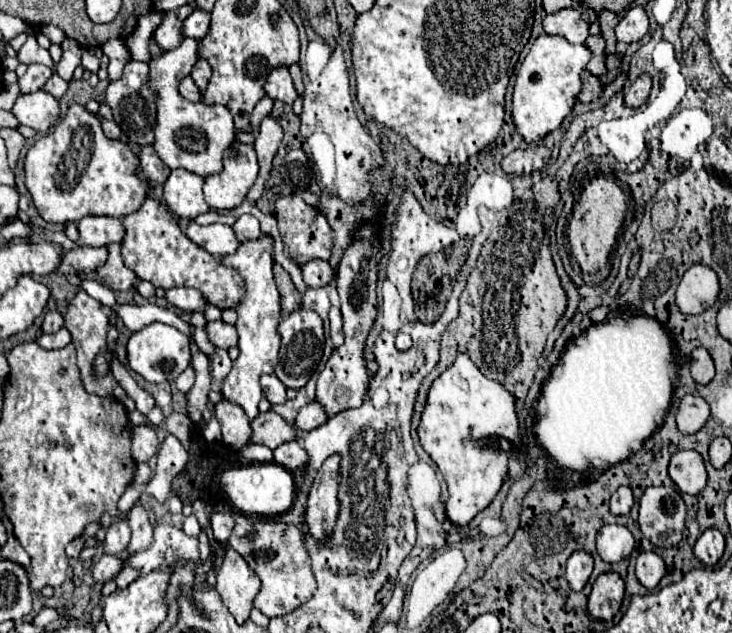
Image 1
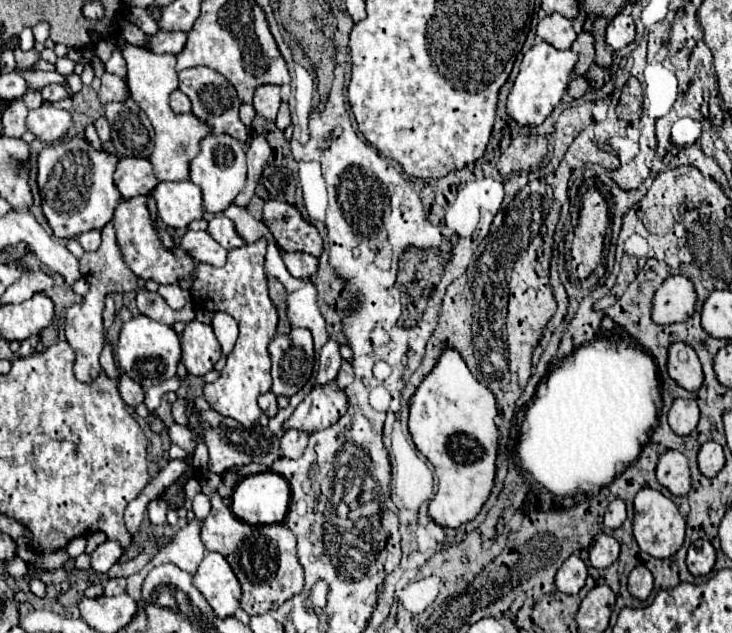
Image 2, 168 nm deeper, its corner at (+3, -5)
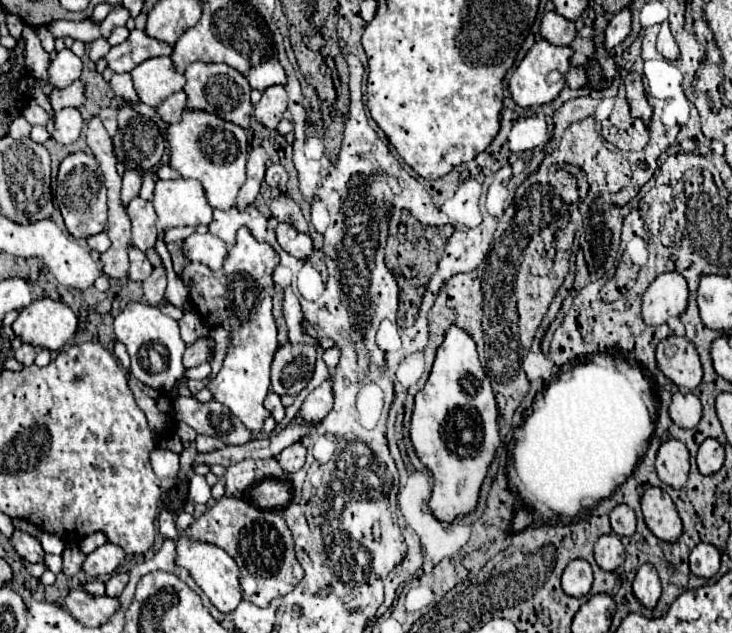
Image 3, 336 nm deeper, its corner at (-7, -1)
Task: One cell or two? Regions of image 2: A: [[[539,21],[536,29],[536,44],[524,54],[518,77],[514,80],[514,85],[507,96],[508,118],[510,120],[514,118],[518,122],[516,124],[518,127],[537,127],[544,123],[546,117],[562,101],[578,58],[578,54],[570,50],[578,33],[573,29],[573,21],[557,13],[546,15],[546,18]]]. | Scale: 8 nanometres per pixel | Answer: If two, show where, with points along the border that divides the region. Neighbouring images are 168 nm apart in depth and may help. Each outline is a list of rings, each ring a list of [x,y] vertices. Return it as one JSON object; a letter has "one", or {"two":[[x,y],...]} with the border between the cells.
{"A":{"two":[[537,40],[547,41],[557,49],[569,49]]}}

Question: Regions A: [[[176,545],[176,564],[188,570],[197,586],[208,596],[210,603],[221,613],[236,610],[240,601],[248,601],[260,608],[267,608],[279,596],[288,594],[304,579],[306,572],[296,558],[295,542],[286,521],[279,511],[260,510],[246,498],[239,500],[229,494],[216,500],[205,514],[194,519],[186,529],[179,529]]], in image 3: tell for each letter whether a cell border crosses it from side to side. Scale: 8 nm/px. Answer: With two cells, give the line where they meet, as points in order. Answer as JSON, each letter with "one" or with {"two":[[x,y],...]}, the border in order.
{"A":{"two":[[175,541],[186,537],[221,547],[238,568],[239,589],[243,600]]}}

